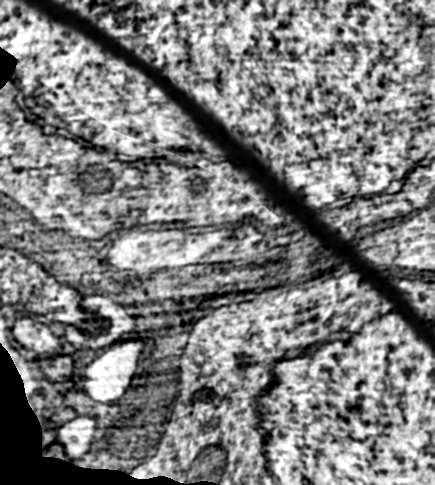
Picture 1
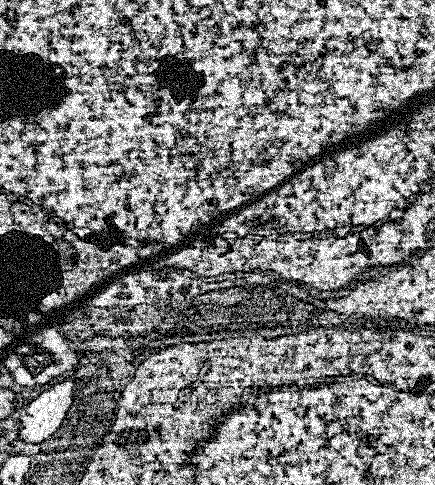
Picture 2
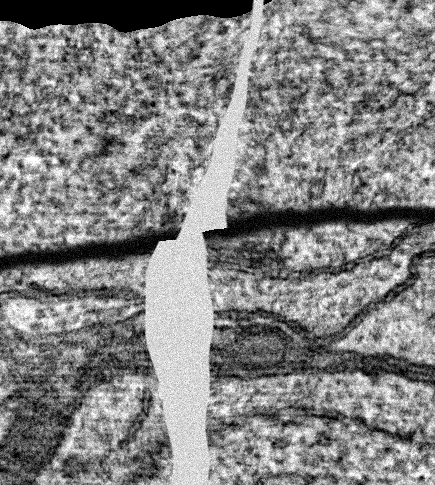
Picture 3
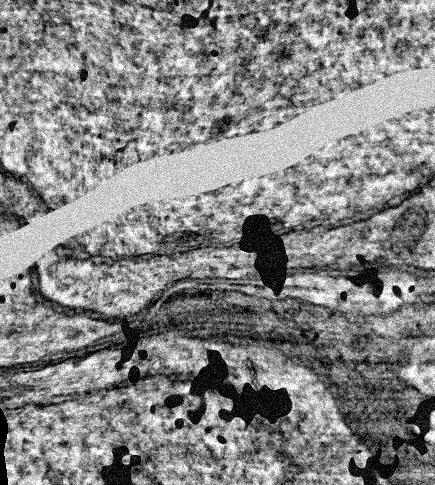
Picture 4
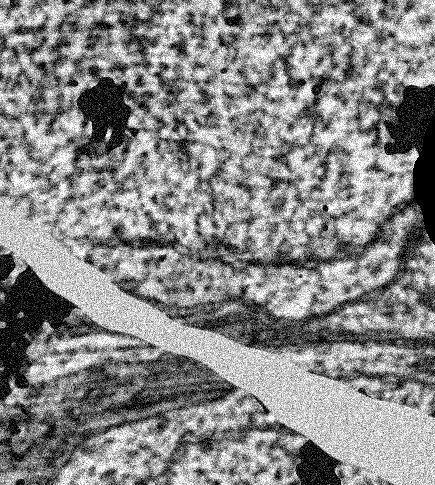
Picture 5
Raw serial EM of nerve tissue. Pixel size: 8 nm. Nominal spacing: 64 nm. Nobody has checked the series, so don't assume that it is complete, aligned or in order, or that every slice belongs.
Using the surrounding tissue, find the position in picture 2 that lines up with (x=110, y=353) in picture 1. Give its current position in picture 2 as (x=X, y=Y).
(x=55, y=386)

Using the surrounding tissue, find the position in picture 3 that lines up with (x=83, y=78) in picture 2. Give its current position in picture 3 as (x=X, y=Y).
(x=28, y=110)

